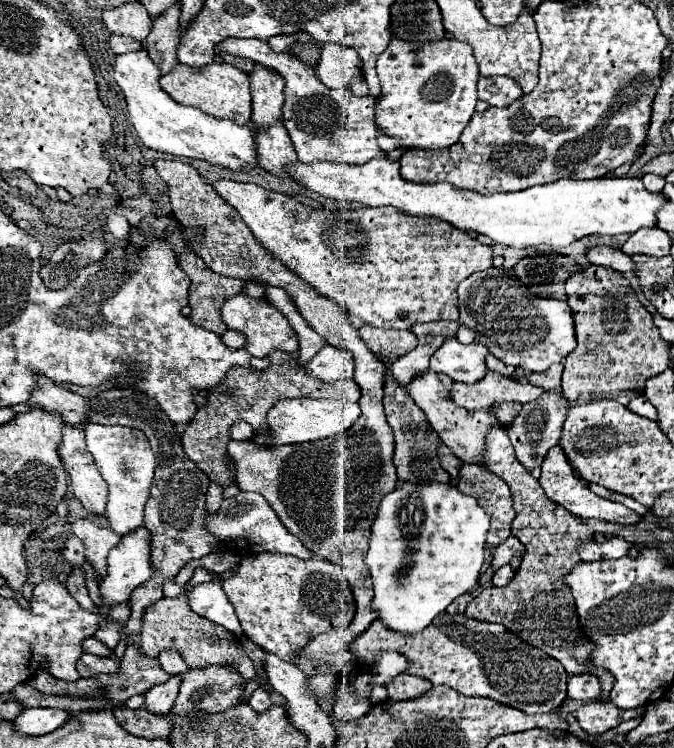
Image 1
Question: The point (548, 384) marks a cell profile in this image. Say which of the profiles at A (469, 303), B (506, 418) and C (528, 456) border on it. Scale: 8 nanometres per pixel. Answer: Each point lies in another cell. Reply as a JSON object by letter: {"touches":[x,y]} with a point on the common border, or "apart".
{"A":{"touches":[546,369]},"B":"apart","C":{"touches":[552,391]}}

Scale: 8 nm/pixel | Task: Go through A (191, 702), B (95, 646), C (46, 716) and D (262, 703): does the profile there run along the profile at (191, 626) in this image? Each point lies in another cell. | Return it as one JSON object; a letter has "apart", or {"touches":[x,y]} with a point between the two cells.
{"A":{"touches":[221,666]},"B":"apart","C":"apart","D":{"touches":[268,694]}}

